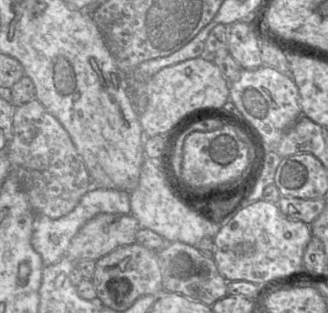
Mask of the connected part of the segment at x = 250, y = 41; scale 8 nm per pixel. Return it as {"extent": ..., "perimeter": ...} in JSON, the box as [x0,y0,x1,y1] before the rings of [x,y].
{"extent":[228,21,263,69],"perimeter":[[[246,21],[229,27],[228,51],[242,69],[256,69],[263,65],[259,40]]]}

